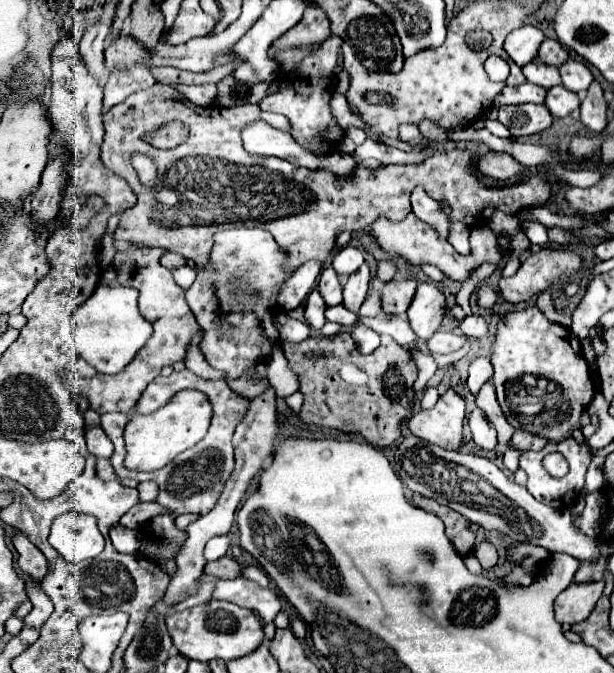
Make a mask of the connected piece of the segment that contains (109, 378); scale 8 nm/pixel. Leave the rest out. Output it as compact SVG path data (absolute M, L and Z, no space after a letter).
M130 247L126 251L118 251L112 261L116 271L116 283L140 291L140 311L146 319L150 319L150 323L154 323L154 333L148 339L146 347L138 353L138 357L118 375L98 373L94 379L86 381L82 379L82 375L72 371L70 375L64 377L72 389L78 389L80 395L88 397L90 407L100 415L108 411L130 413L130 409L140 399L146 385L160 375L160 369L164 365L174 365L176 361L184 361L192 337L202 331L202 327L196 323L194 313L190 311L184 299L184 289L178 287L172 273L160 265L160 257L164 253L166 249L160 247Z

